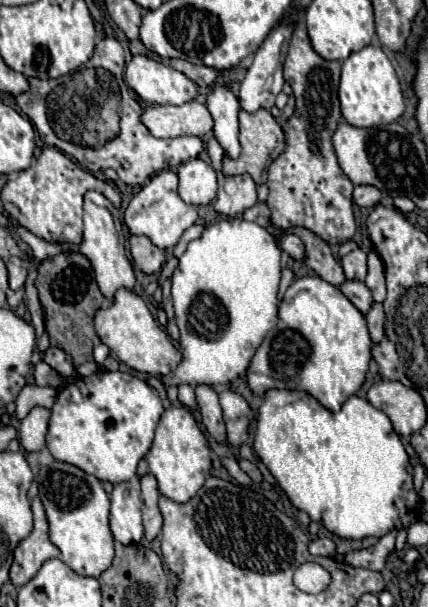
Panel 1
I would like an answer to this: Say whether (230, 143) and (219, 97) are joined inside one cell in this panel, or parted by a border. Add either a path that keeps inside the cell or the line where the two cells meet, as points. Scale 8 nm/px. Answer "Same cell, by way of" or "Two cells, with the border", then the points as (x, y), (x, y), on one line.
Same cell, by way of (231, 123)

